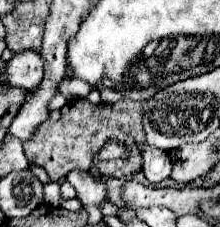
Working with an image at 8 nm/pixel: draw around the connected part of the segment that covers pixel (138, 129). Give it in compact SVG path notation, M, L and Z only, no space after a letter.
M87 99L69 101L61 109L61 119L59 121L45 121L35 131L35 135L23 145L23 149L25 149L25 155L27 155L31 165L43 167L49 173L51 181L61 181L73 169L85 169L87 171L91 167L91 163L93 163L93 155L103 147L103 143L107 139L117 139L117 141L125 143L133 151L133 157L129 161L99 161L97 167L99 167L101 175L105 175L105 177L131 177L133 173L141 171L143 169L141 145L147 143L145 141L145 133L143 133L143 103L135 103L135 101L129 101L129 99L121 99L121 101L113 103L113 105L91 105Z

